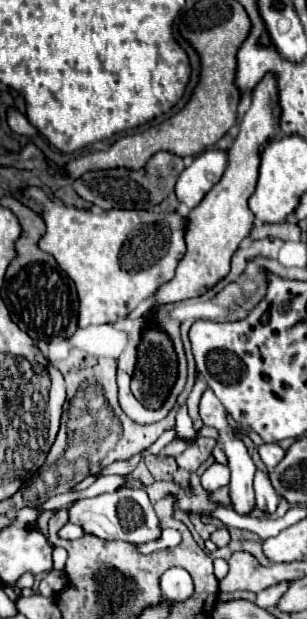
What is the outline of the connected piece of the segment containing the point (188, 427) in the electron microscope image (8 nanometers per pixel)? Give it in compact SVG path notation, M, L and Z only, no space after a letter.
M181 408L177 412L177 424L175 424L175 436L173 436L173 442L185 442L187 446L195 444L197 440L197 432L191 424L191 418L187 414L187 408Z

